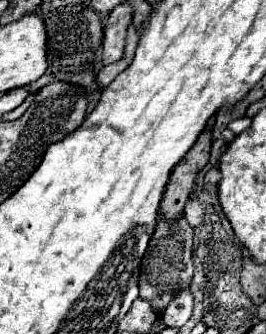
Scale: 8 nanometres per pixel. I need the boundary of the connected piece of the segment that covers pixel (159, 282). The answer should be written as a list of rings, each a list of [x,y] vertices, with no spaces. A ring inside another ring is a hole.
[[[160,217],[158,225],[156,225],[156,231],[154,231],[154,235],[150,239],[150,245],[148,245],[148,249],[146,249],[144,257],[142,257],[142,265],[140,265],[140,283],[138,285],[140,285],[142,299],[144,301],[150,301],[154,313],[160,313],[162,315],[166,311],[166,307],[170,305],[170,301],[180,291],[190,289],[192,275],[194,275],[194,265],[192,265],[192,227],[186,223],[184,217],[180,221],[176,221],[176,223],[172,223],[172,225],[166,223],[166,221],[162,221],[162,217]]]

